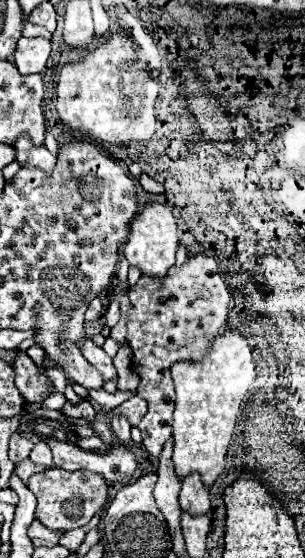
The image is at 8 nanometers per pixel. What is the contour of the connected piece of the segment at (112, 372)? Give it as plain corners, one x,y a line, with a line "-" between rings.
91,338
83,342
83,356
103,374
105,380
117,378
117,370
115,370
115,366
113,366
113,358
107,356
107,354
103,352
103,348
95,346

